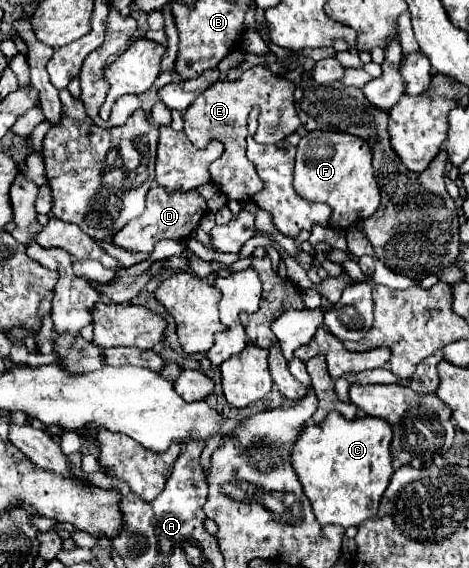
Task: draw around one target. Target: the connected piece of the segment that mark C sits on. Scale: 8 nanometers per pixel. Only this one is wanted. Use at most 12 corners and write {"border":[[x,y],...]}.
{"border":[[331,411],[293,467],[321,525],[375,515],[393,475],[385,419]]}

